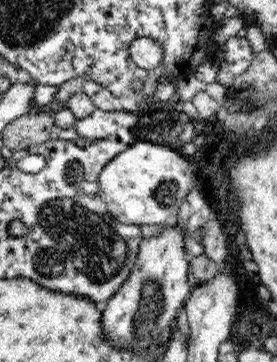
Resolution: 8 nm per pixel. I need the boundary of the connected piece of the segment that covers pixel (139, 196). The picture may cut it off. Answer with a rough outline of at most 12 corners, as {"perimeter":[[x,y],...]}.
{"perimeter":[[134,142],[99,174],[119,223],[173,223],[194,187],[177,150]]}

